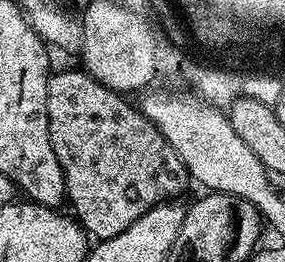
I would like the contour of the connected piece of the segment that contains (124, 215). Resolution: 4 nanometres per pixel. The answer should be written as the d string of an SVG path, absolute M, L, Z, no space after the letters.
M69 69L50 76L47 95L49 138L65 176L65 196L68 204L73 204L76 220L90 238L106 241L127 231L148 209L172 202L184 191L185 184L190 184L191 174L171 143L140 108L132 109L120 92L108 89L84 71L76 73Z

